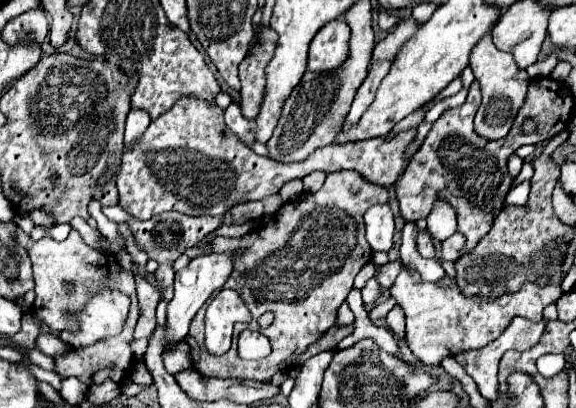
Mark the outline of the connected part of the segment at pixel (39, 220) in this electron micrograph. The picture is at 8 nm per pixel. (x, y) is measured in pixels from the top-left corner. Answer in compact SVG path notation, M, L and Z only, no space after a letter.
M30 210L28 216L32 218L32 222L36 226L42 226L42 228L50 228L50 226L56 224L56 222L52 222L52 216L50 214L44 214L44 210Z

